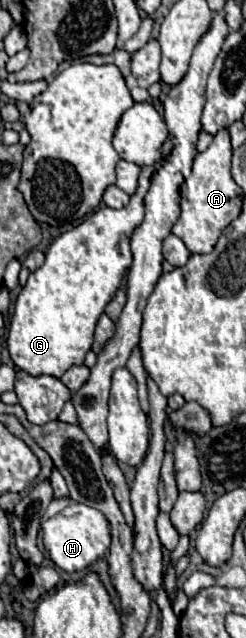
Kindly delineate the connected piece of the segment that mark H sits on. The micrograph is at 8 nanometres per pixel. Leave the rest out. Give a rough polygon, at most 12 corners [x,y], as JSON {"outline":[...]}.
{"outline":[[73,502],[41,524],[49,558],[83,572],[111,544],[107,518]]}

